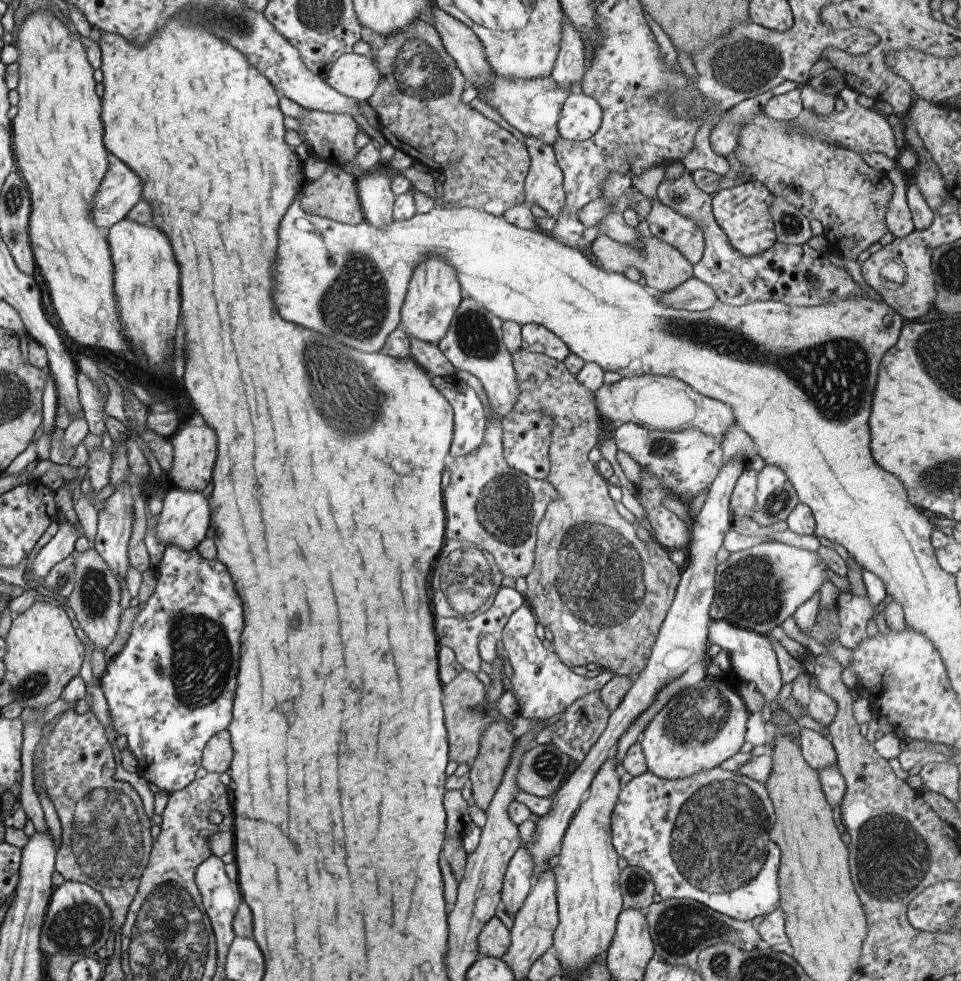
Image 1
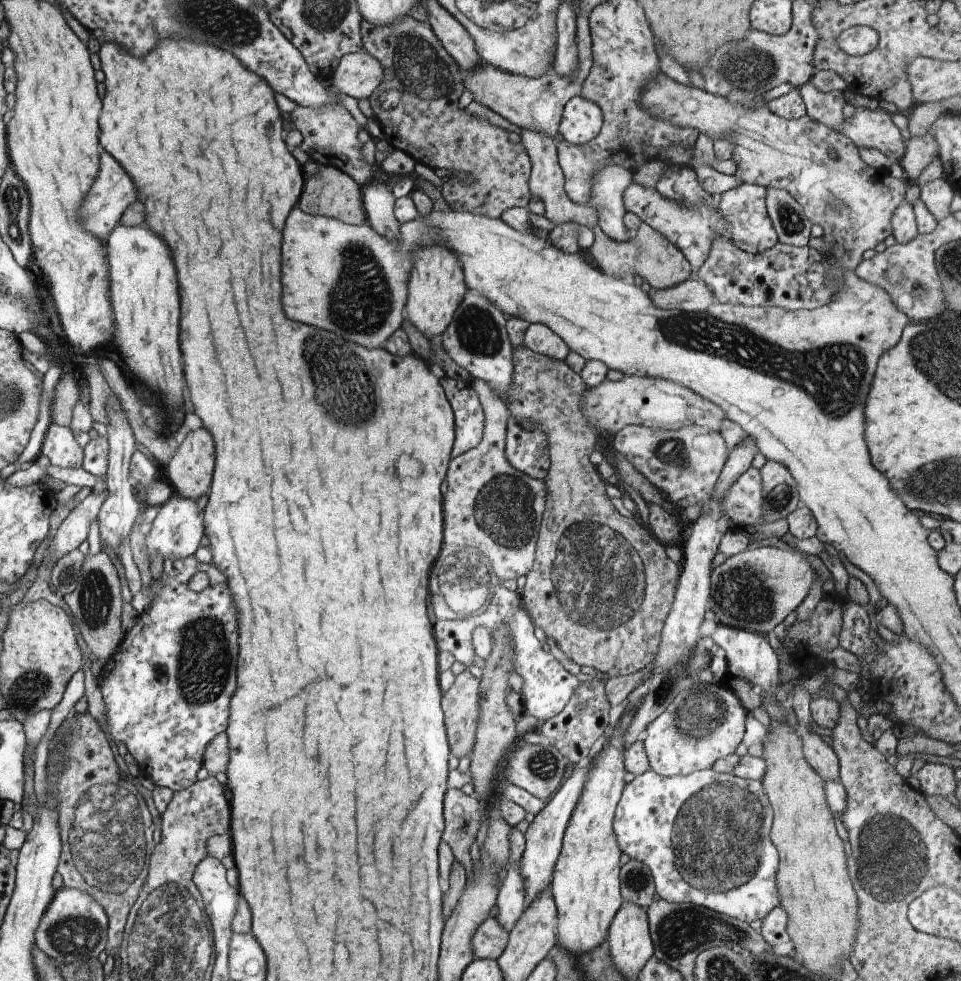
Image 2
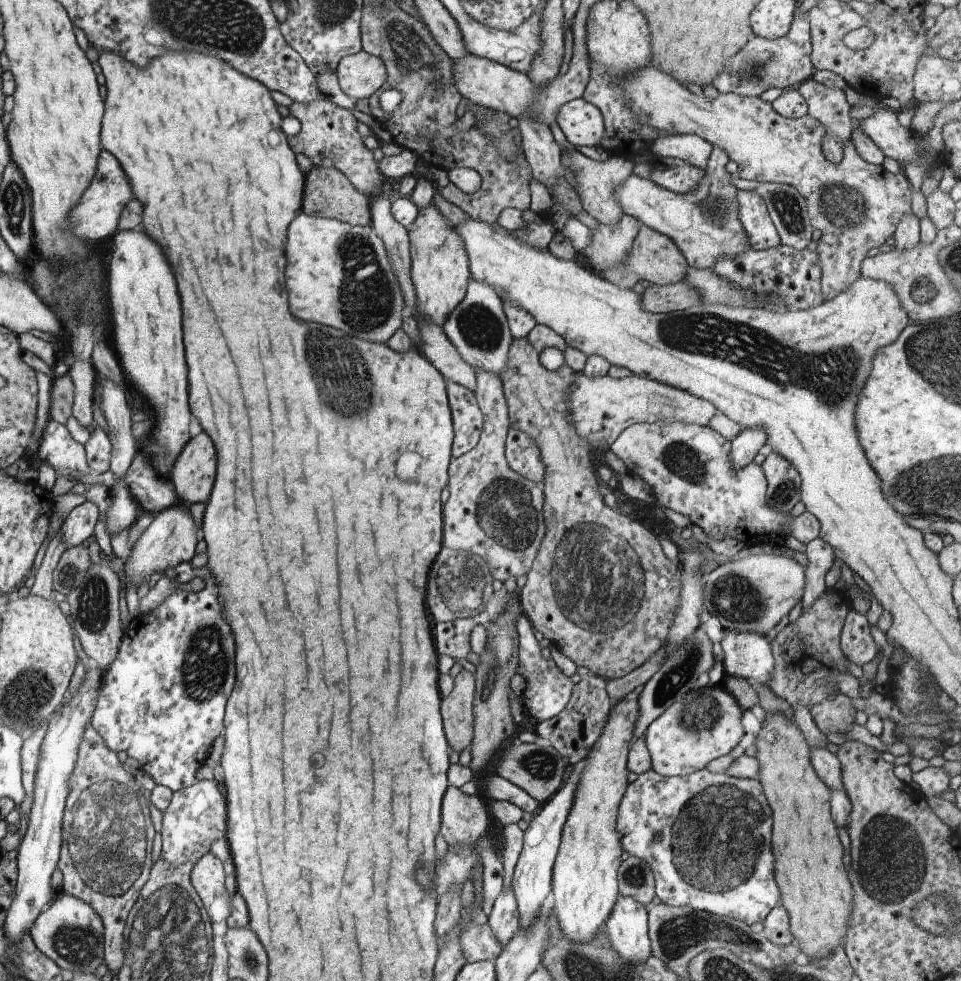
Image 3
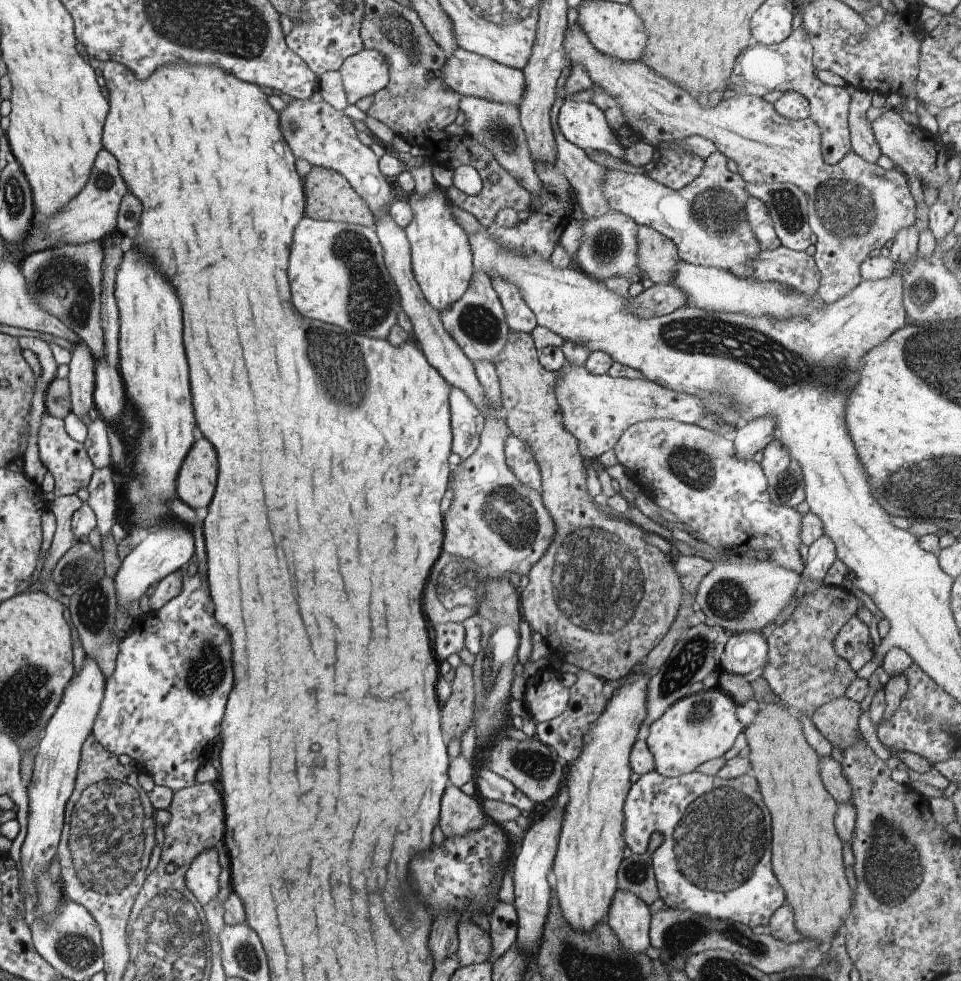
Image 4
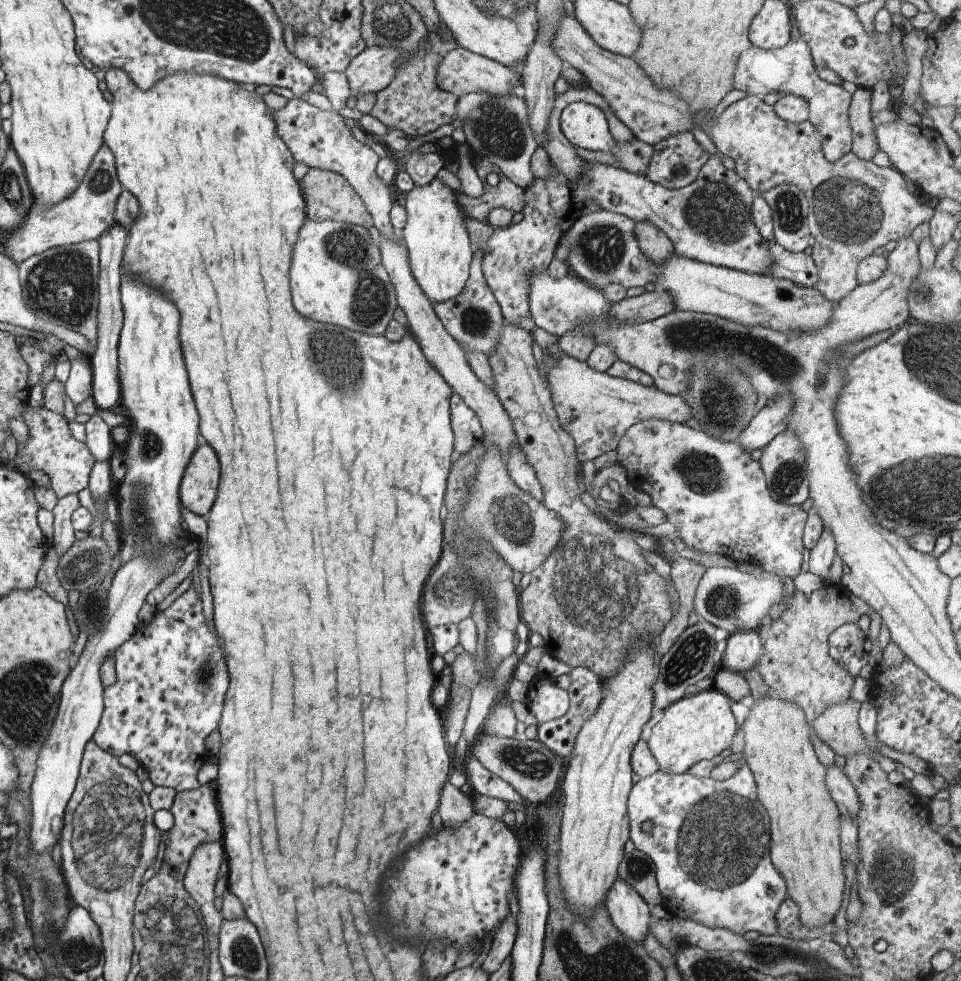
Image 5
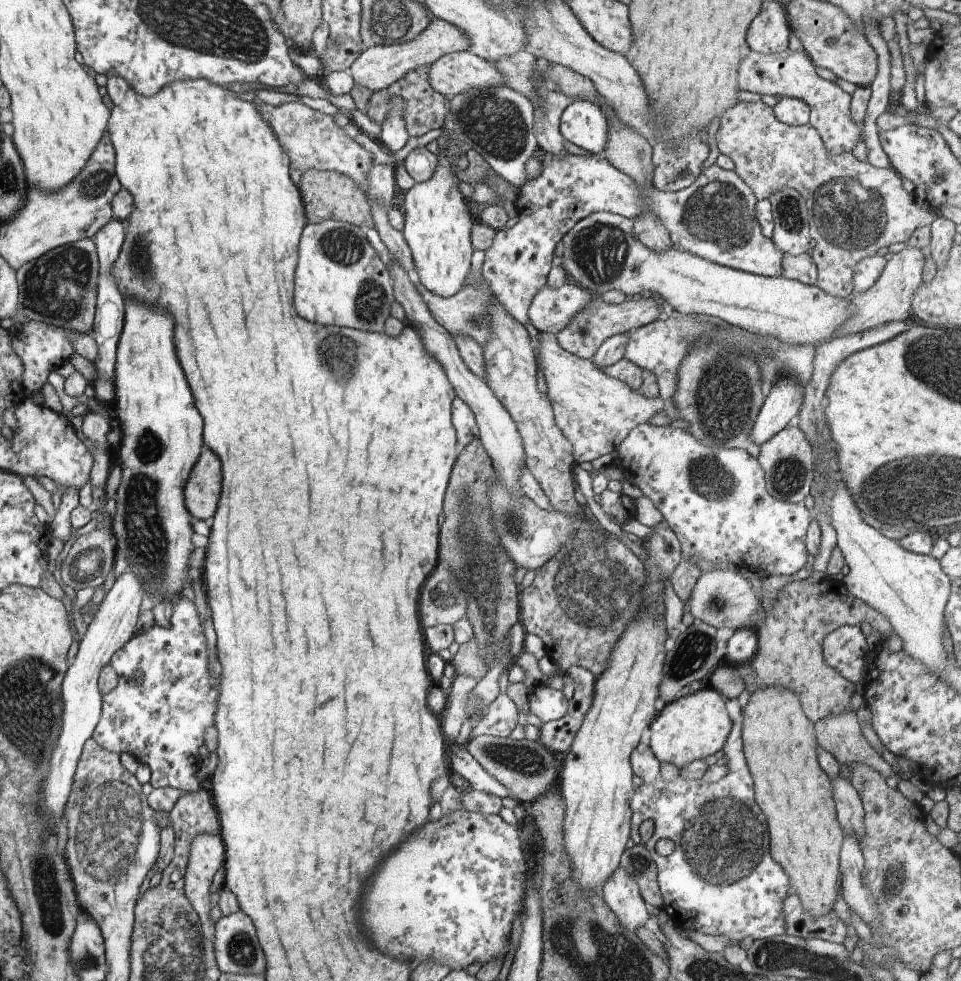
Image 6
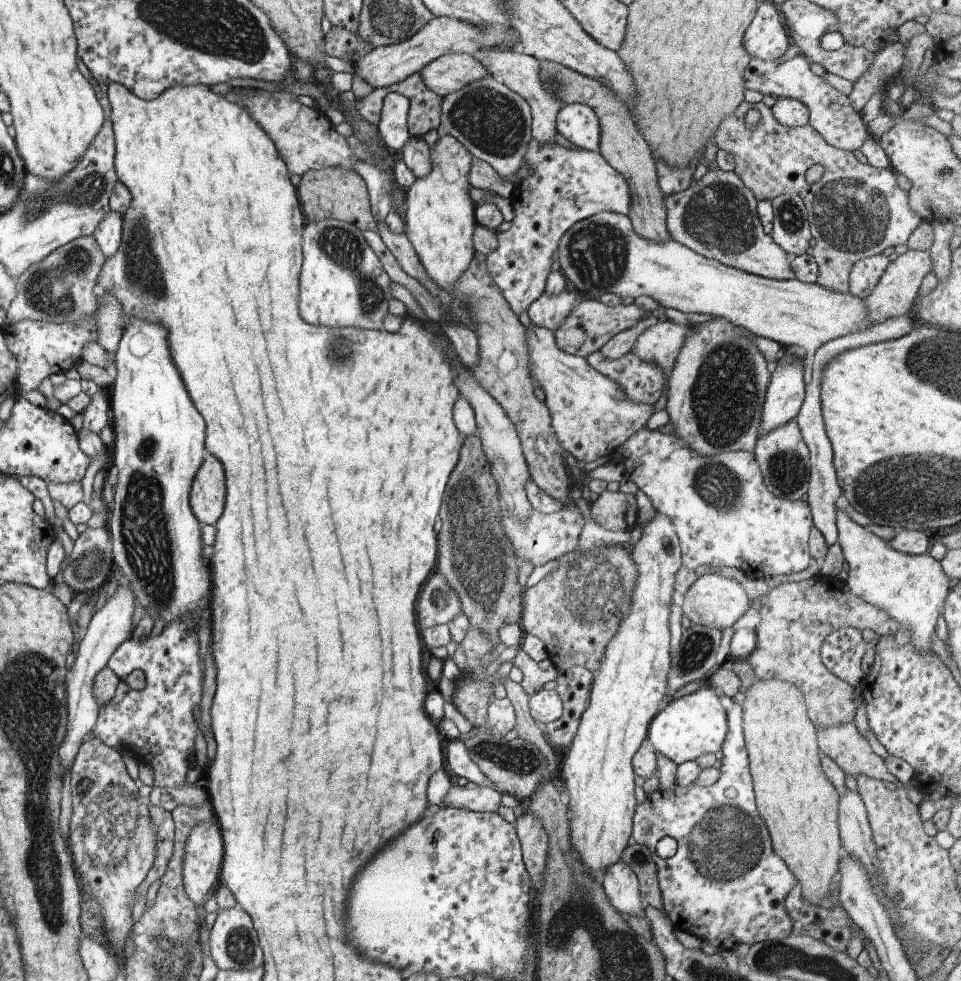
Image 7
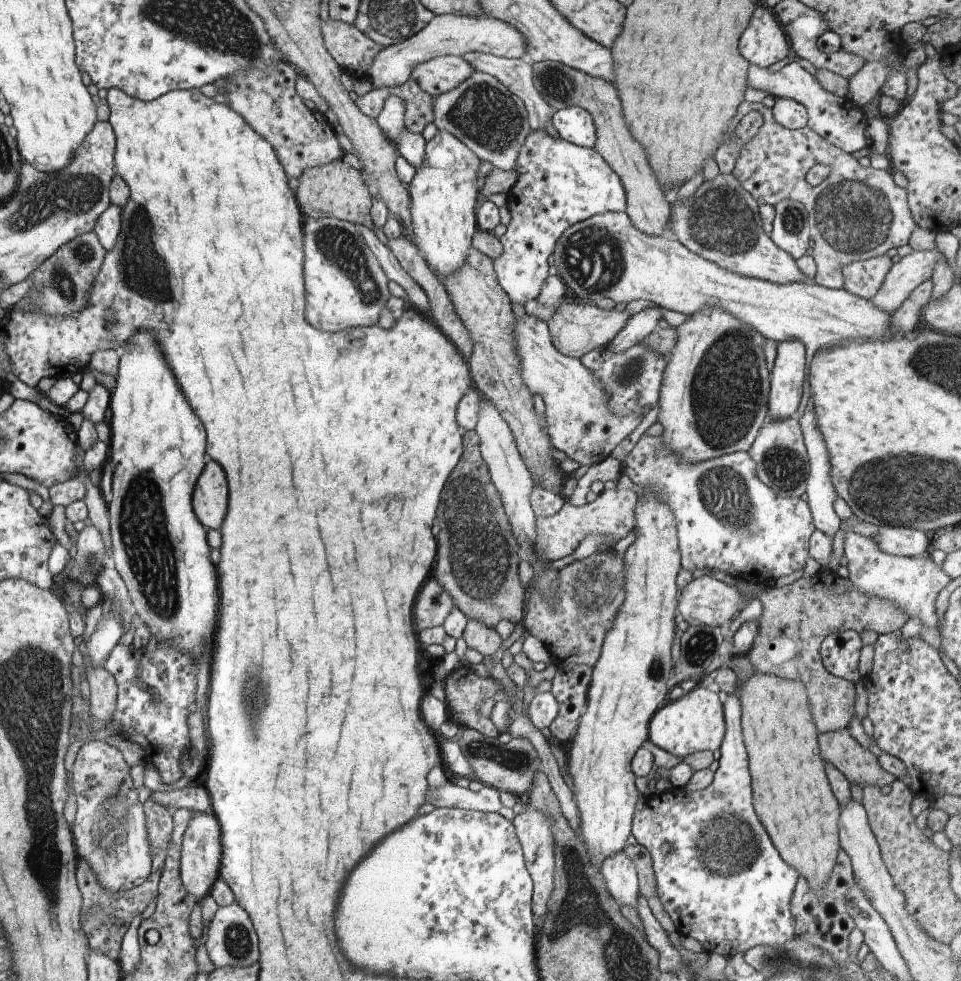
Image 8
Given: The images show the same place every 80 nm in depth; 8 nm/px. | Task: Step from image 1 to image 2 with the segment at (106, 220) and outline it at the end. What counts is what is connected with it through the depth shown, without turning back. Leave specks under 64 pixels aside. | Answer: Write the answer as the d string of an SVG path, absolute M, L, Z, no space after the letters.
M109 152L101 156L101 170L96 182L90 187L89 194L80 207L82 228L96 235L100 240L107 240L109 234L116 230L129 206L137 200L137 185L125 171L125 167Z

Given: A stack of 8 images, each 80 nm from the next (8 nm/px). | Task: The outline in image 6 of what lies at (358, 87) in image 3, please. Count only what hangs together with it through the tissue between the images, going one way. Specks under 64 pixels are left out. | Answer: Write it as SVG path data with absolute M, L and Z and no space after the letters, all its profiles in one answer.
M432 18L428 26L412 40L404 40L400 44L374 45L354 60L349 70L353 82L377 91L388 88L393 82L406 76L407 72L428 67L442 56L469 50L469 38L457 26L446 22L444 19Z

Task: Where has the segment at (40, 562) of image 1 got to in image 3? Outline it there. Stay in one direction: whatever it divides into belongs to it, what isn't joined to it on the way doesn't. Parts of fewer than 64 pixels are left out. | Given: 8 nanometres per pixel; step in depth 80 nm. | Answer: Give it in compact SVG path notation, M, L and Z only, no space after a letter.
M84 501L70 512L62 524L61 538L67 548L82 545L95 532L99 508L92 501Z

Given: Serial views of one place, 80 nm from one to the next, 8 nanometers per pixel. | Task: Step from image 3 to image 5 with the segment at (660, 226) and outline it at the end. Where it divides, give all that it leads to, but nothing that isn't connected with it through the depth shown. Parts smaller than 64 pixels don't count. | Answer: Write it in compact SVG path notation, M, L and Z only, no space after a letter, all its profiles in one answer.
M720 155L710 156L708 162L700 169L697 179L693 184L681 189L667 189L658 183L648 180L646 176L629 173L620 167L613 167L600 162L588 163L583 172L583 181L571 181L557 166L551 164L549 178L534 179L534 182L525 190L524 206L521 210L522 220L517 224L507 227L495 227L492 236L484 248L481 269L490 290L494 293L498 304L501 306L503 318L528 332L535 327L534 319L529 311L530 279L534 272L548 271L554 252L565 232L582 215L582 210L587 203L598 205L601 210L614 211L615 213L630 217L636 223L648 221L668 235L674 244L675 252L688 259L694 259L706 264L736 269L737 271L768 275L773 265L773 256L770 245L762 238L758 227L752 220L751 206L756 194L750 185L744 181L734 170L728 170L721 161Z

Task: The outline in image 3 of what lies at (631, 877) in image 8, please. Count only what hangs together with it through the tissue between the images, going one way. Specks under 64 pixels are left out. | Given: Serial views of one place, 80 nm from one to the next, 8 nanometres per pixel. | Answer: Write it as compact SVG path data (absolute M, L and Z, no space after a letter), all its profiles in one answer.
M620 895L604 927L612 946L623 959L638 964L652 955L649 912L647 906L635 898Z

